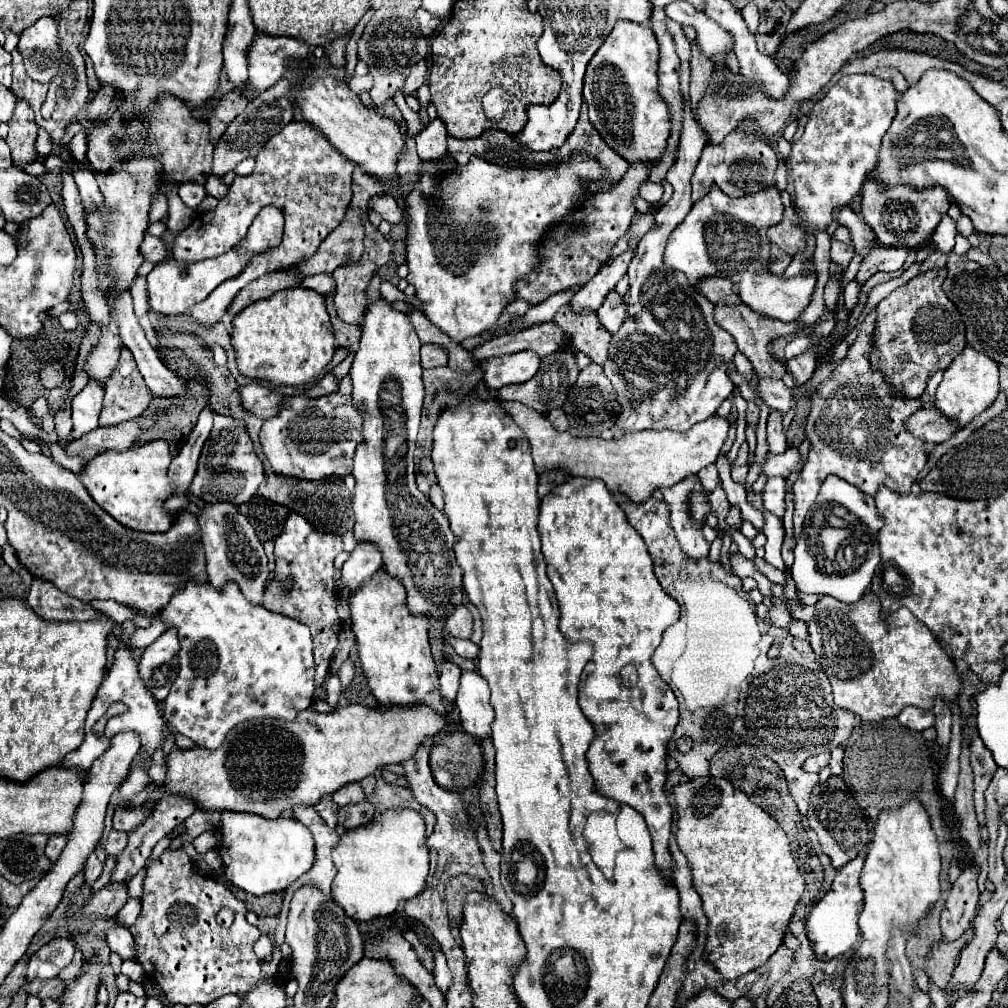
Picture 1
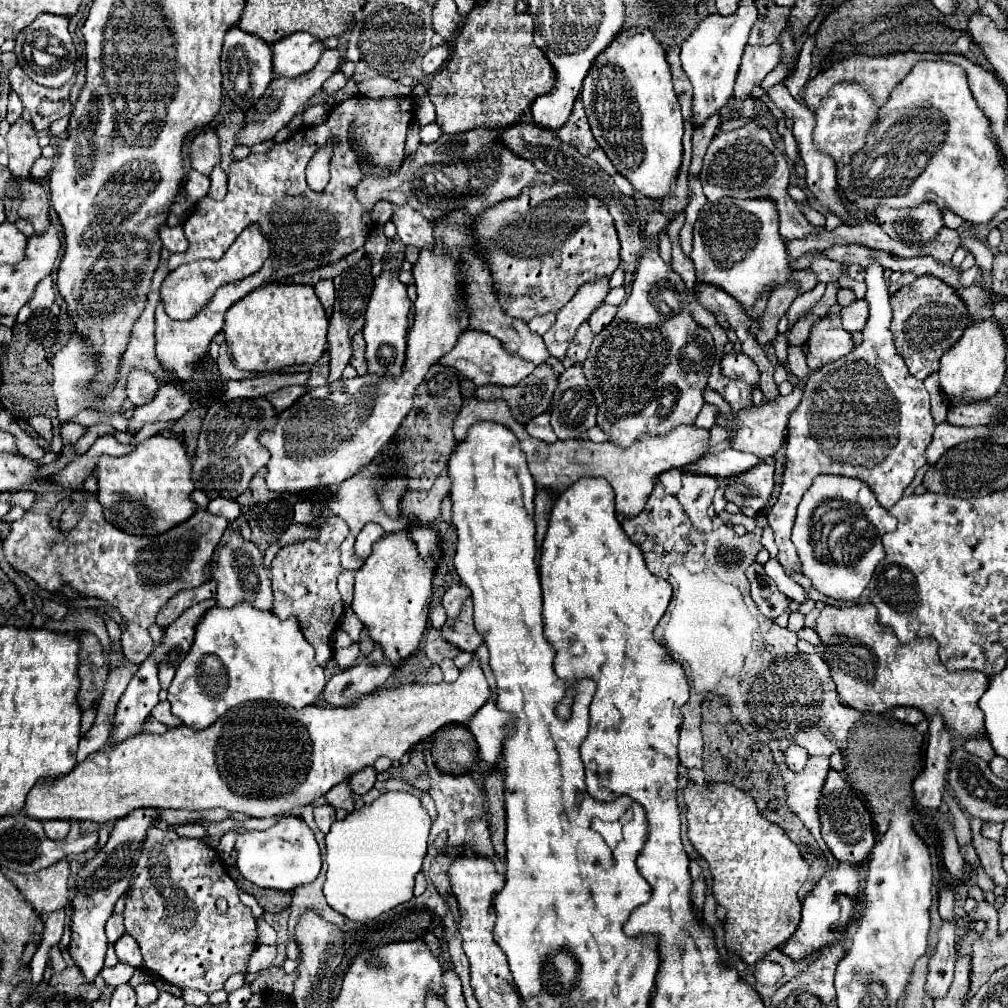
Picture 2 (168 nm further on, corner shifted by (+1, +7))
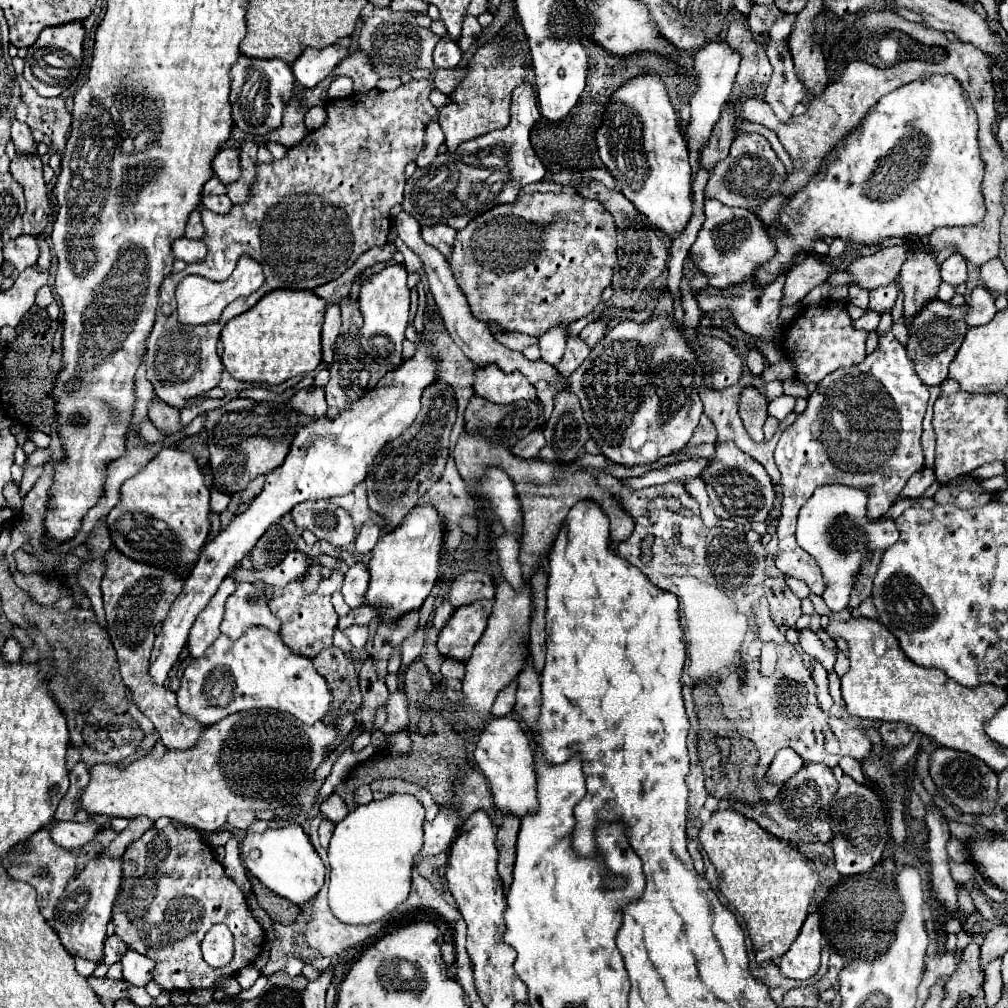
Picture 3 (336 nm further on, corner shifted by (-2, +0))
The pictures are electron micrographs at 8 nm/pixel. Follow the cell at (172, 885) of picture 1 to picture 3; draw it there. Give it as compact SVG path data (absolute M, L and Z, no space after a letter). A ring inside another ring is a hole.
M170 822L164 830L146 830L124 852L122 890L116 898L112 922L116 936L128 948L156 962L154 982L162 990L216 988L224 978L252 964L262 952L262 926L252 918L242 890L214 858L212 846L180 822ZM214 924L226 924L234 936L234 958L222 968L208 966L200 952L200 942Z

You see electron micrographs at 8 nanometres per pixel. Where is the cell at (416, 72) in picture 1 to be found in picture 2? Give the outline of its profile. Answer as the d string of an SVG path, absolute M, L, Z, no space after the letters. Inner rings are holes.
M443 43L443 45L435 47L435 49L429 49L429 51L425 53L425 57L423 57L423 73L425 73L425 75L431 75L431 73L435 73L437 69L441 69L443 63L447 61L449 53L451 53L451 45L449 45L449 43Z

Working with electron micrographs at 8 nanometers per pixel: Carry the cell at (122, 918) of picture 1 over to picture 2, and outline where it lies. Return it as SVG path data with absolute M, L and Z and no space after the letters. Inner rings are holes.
M113 913L109 919L107 919L107 925L105 925L105 933L107 933L107 941L109 943L115 943L123 933L123 915L121 913Z

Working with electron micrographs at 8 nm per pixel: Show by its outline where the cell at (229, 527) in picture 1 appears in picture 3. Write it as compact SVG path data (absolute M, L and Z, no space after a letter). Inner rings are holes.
M242 582L226 600L226 616L220 624L220 632L230 640L238 640L252 626L280 632L280 620L270 612L264 592L250 582Z

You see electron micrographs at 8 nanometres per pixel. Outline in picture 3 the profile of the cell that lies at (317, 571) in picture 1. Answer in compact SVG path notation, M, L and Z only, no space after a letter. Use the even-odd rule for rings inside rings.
M334 570L334 574L330 578L324 578L320 582L320 586L314 594L306 594L302 582L304 582L304 578L298 578L298 580L286 584L284 588L276 588L270 598L270 610L282 622L280 636L284 640L284 644L294 654L310 658L310 656L316 656L320 650L332 646L332 634L336 630L338 616L336 616L336 610L334 610L330 598L336 590L342 588L344 576L342 576L342 572Z

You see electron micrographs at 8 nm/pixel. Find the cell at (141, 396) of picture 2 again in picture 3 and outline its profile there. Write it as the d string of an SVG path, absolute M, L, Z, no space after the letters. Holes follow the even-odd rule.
M154 400L150 406L150 420L152 424L164 434L180 434L184 432L184 424L180 422L180 412L162 400Z

